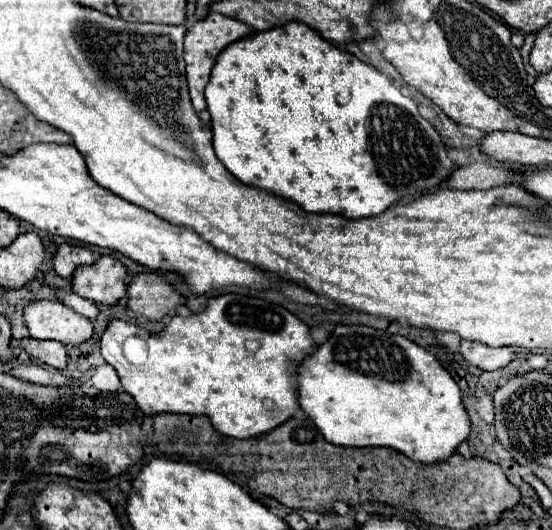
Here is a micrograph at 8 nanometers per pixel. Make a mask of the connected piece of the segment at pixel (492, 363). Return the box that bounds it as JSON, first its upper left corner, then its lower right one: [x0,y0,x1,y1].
[461,341,515,371]

